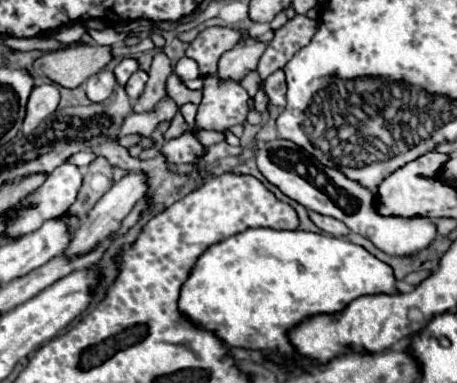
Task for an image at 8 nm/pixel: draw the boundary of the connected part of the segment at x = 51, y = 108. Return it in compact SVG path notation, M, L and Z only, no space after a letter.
M37 85L27 103L27 117L23 121L23 133L35 131L35 127L57 111L59 105L59 89L55 85Z

